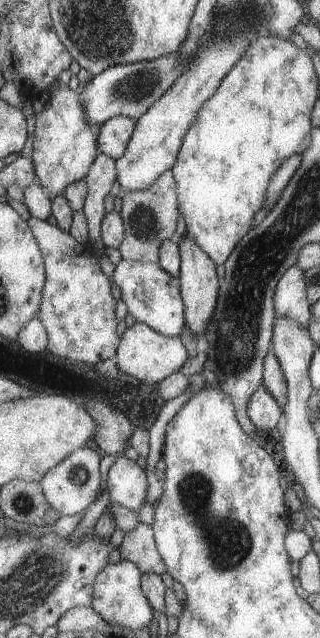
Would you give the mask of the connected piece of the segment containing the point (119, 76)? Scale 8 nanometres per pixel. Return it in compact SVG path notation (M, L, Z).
M197 48L186 61L180 64L177 63L178 51L174 51L153 61L112 65L97 75L91 76L79 94L79 103L82 105L85 119L90 125L99 126L116 115L140 119L152 104L169 90L170 85L177 79L196 51Z

